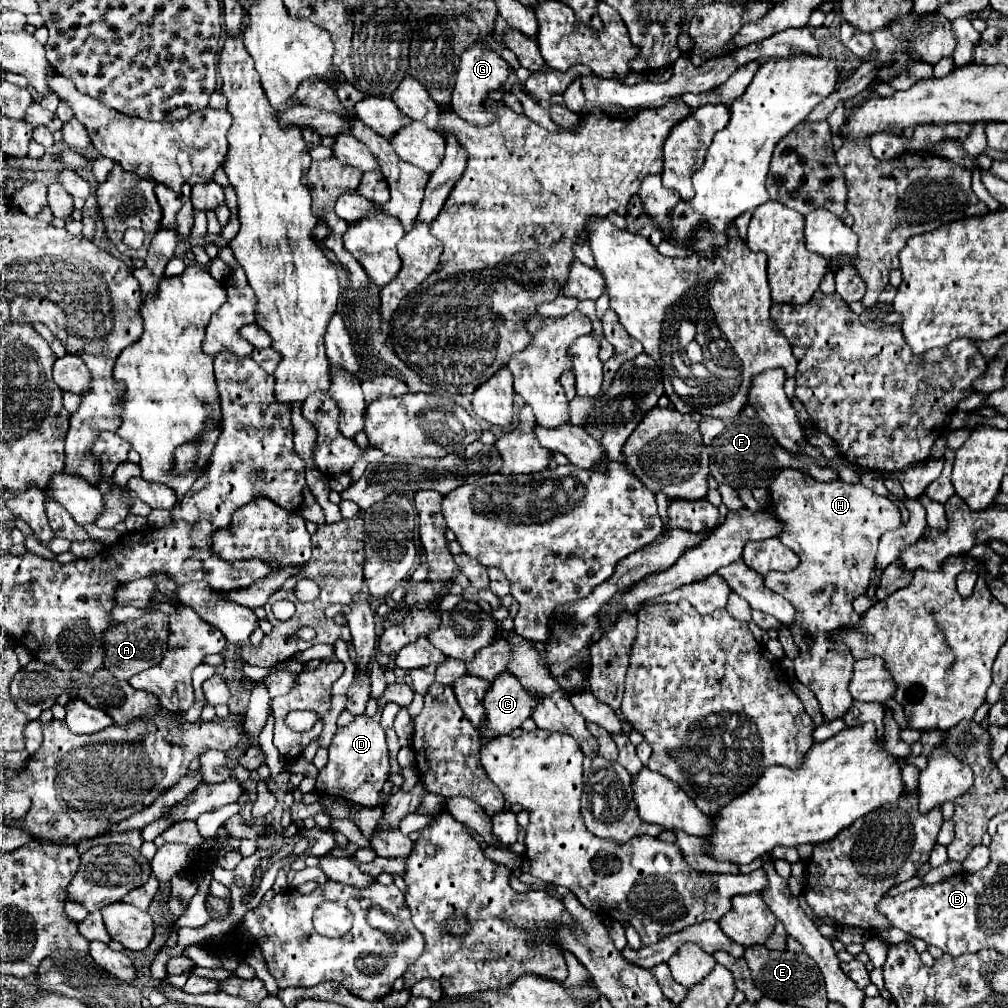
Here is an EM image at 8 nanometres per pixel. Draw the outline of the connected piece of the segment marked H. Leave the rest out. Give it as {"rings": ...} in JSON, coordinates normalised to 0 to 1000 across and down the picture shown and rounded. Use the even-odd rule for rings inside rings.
{"rings":[[[783,464],[765,476],[763,490],[765,506],[777,520],[773,536],[793,552],[793,562],[785,567],[763,567],[759,581],[783,595],[793,607],[783,621],[789,641],[793,643],[793,633],[799,627],[807,631],[807,641],[801,643],[797,639],[793,651],[787,655],[791,675],[811,690],[820,716],[836,712],[846,698],[840,681],[848,653],[838,639],[824,635],[824,627],[852,619],[854,611],[848,609],[846,595],[860,587],[872,532],[896,520],[894,506],[888,498],[868,490],[856,480],[840,480],[834,476],[816,480]]]}

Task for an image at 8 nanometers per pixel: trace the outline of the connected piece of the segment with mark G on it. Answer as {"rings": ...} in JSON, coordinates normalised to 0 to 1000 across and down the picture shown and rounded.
{"rings":[[[473,42],[469,46],[465,46],[459,56],[457,56],[457,63],[455,63],[455,71],[453,71],[453,83],[449,89],[449,97],[447,97],[447,107],[449,111],[459,117],[465,123],[471,125],[483,125],[489,123],[491,113],[485,111],[481,107],[481,101],[485,99],[485,91],[487,89],[495,89],[501,79],[505,75],[505,65],[503,62],[489,50],[487,44],[483,42]]]}

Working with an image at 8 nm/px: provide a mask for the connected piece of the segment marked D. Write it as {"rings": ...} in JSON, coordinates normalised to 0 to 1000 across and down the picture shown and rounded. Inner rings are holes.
{"rings":[[[376,708],[370,712],[354,710],[344,722],[336,722],[328,740],[326,756],[314,770],[314,786],[334,794],[348,794],[360,800],[376,798],[376,784],[386,768],[386,746],[382,736],[382,726],[376,720]]]}

